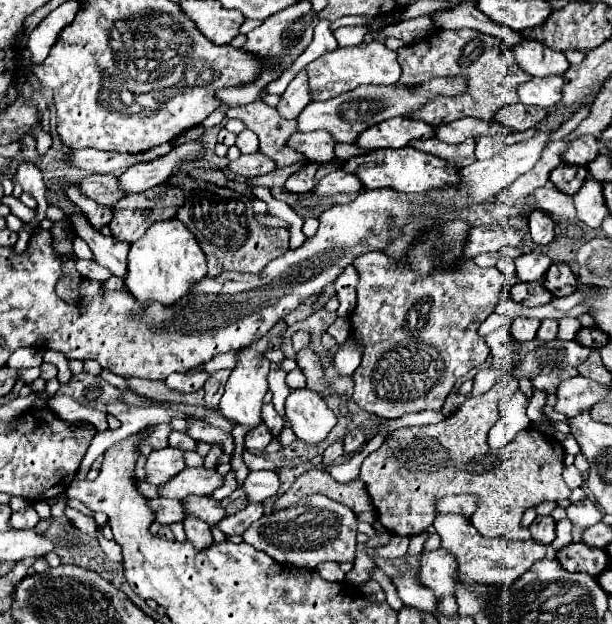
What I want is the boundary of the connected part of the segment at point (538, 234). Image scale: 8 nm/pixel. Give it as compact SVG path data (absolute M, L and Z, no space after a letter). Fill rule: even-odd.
M535 210L529 216L529 230L537 244L549 244L555 238L555 222L543 210Z

